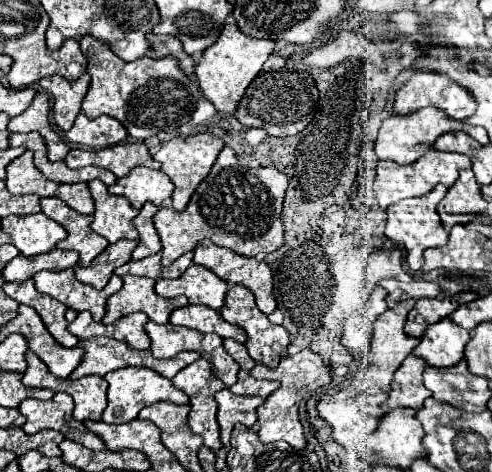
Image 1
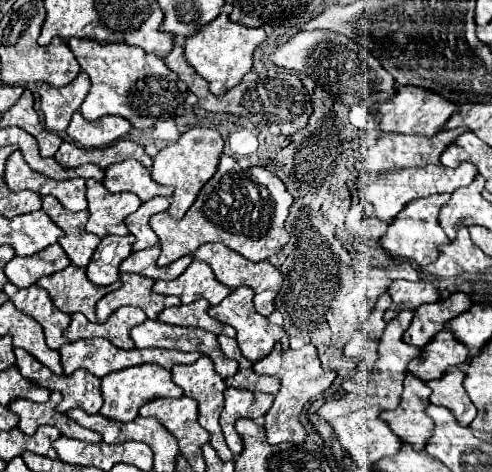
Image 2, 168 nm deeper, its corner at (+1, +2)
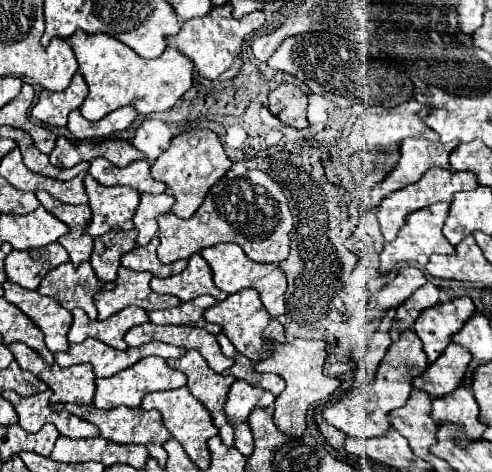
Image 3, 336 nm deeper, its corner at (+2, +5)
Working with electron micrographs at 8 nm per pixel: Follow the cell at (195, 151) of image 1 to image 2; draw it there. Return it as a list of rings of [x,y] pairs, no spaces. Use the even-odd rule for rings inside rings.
[[[190,128],[180,136],[180,140],[172,146],[166,146],[154,156],[154,166],[152,166],[152,180],[164,186],[174,186],[174,196],[172,204],[168,208],[168,214],[172,218],[182,218],[186,210],[192,206],[196,200],[200,188],[204,186],[206,180],[210,180],[218,168],[220,156],[224,150],[224,140],[218,134],[218,130],[212,128]]]

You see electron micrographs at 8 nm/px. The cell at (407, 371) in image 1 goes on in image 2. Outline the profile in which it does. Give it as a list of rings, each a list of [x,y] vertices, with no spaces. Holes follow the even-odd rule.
[[[406,374],[404,394],[398,408],[380,414],[380,418],[398,438],[418,452],[424,450],[434,430],[434,422],[424,412],[426,406],[430,404],[428,396],[430,388],[424,382],[418,382],[418,378],[414,378],[412,374]]]

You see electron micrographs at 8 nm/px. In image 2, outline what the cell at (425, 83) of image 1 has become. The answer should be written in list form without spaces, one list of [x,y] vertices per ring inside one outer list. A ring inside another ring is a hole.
[[[406,86],[406,88],[398,88],[396,98],[386,100],[380,106],[380,114],[382,114],[382,122],[380,128],[382,132],[388,134],[422,134],[422,136],[434,136],[444,124],[446,120],[458,112],[456,106],[452,102],[446,102],[442,96],[438,94],[430,94],[428,90],[416,88],[416,86]]]

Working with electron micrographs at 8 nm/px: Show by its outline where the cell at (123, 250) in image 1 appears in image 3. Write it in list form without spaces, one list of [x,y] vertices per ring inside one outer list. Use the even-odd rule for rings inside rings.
[[[109,231],[95,239],[95,249],[91,253],[91,267],[101,281],[115,281],[119,259],[135,249],[137,231]]]

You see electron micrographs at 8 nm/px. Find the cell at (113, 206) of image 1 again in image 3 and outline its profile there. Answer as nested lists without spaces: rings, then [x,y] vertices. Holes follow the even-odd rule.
[[[89,173],[85,175],[85,191],[89,195],[89,207],[93,209],[95,201],[95,217],[89,225],[89,235],[99,237],[117,229],[133,229],[133,213],[139,205],[139,193],[129,187],[103,187]]]

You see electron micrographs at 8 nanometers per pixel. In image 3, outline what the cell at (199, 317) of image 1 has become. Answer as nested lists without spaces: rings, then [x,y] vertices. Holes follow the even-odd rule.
[[[201,295],[201,297],[193,299],[193,301],[187,301],[187,303],[181,303],[179,307],[173,307],[173,309],[153,311],[153,313],[149,313],[149,319],[155,325],[191,325],[191,327],[203,327],[209,333],[217,335],[223,329],[219,325],[213,325],[213,323],[205,321],[205,317],[203,317],[203,311],[207,307],[211,307],[213,303],[215,303],[215,299],[211,295]]]

